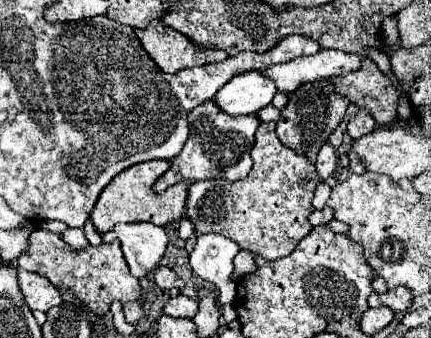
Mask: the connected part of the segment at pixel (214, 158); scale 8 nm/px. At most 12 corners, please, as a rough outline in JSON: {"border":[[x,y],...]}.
{"border":[[213,100],[189,114],[189,138],[153,184],[229,182],[251,172],[259,118]]}

